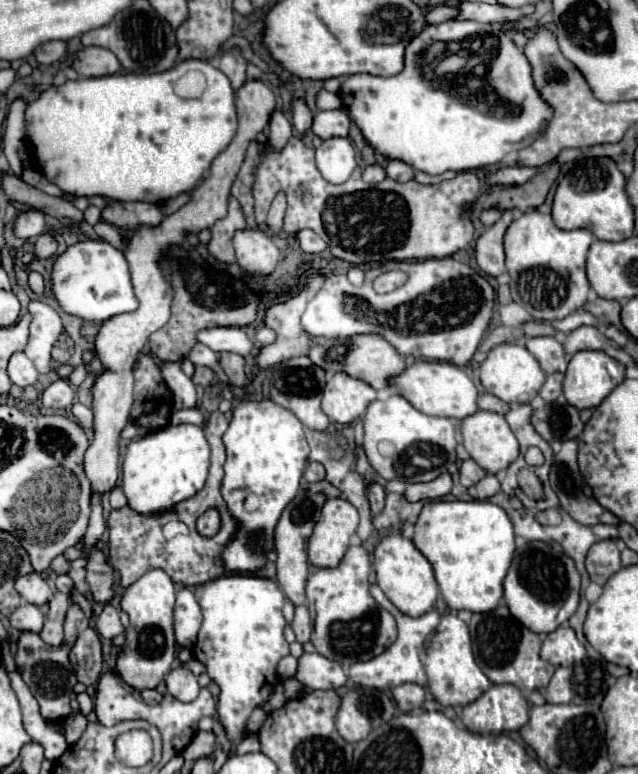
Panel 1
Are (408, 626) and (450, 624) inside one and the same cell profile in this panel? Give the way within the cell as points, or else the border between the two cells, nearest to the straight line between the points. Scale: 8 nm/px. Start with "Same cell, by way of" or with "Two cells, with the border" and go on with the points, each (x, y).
Two cells, with the border (427, 688), (428, 679), (424, 664), (422, 664), (422, 655), (429, 637), (439, 626), (442, 613)

